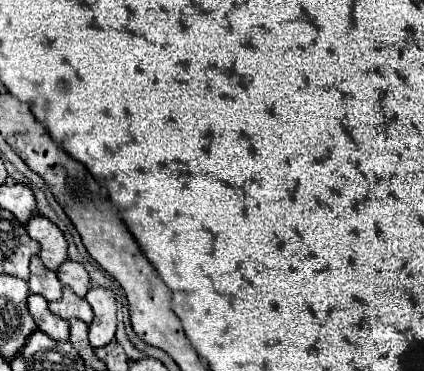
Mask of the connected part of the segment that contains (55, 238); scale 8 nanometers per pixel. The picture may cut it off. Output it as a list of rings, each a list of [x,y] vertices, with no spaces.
[[[34,214],[30,218],[30,222],[26,224],[26,230],[28,230],[30,238],[40,242],[40,246],[42,246],[40,258],[46,268],[56,270],[64,262],[64,258],[68,258],[64,234],[60,232],[60,228],[54,222],[44,218],[42,214]]]

